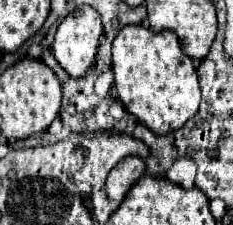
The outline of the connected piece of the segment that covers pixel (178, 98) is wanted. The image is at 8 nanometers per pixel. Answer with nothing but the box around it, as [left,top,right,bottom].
[112,25,200,135]

